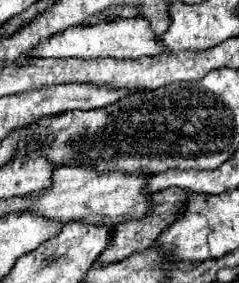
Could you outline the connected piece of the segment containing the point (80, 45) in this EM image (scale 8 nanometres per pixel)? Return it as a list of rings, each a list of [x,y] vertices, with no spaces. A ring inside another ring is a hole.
[[[127,18],[127,20],[111,20],[101,22],[95,26],[77,26],[67,28],[65,32],[53,36],[53,40],[45,40],[33,58],[119,58],[119,60],[135,60],[141,56],[155,56],[161,54],[159,36],[149,32],[149,24],[141,18]]]

